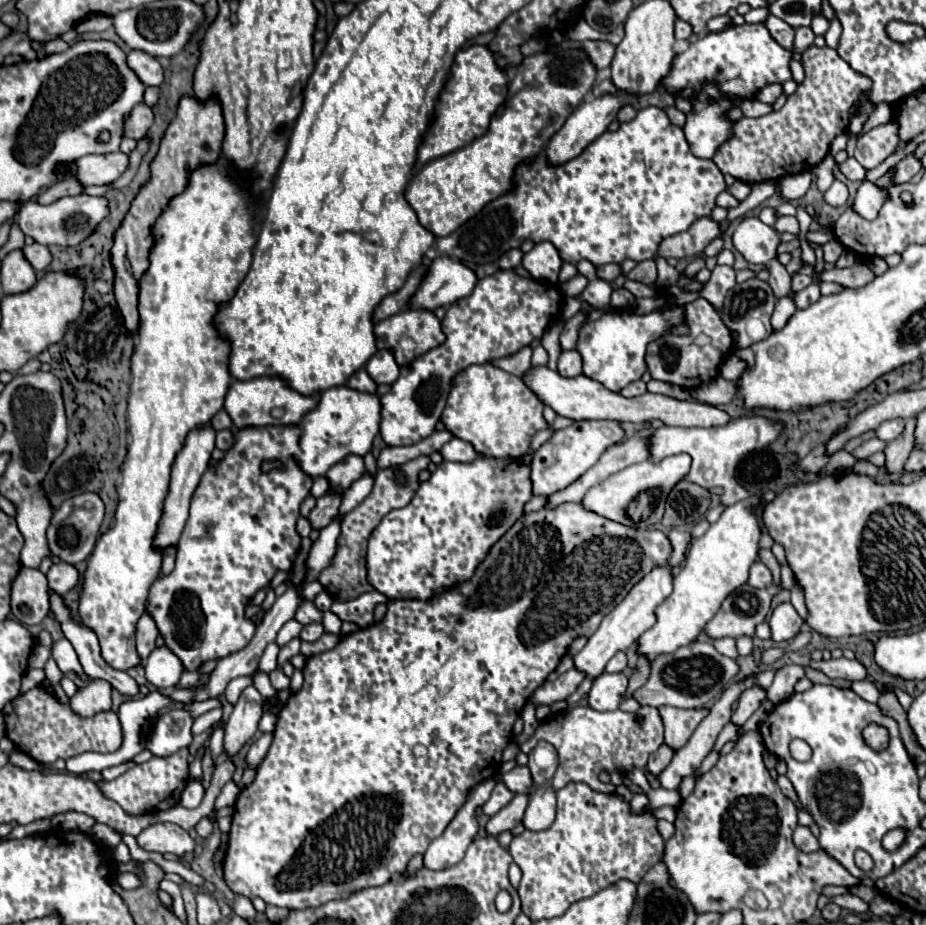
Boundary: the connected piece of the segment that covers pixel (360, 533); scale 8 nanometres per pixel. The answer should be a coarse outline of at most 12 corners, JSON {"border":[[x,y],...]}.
{"border":[[428,456],[378,470],[370,496],[342,520],[320,584],[352,600],[366,580],[372,530],[418,490]]}

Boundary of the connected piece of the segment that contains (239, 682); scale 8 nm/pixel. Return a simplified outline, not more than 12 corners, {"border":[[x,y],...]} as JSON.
{"border":[[252,676],[232,680],[226,700],[236,704],[242,690],[254,684]]}

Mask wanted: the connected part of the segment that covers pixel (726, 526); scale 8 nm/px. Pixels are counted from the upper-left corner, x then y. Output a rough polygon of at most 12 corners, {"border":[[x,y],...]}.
{"border":[[756,494],[692,544],[656,624],[654,660],[696,640],[758,558]]}

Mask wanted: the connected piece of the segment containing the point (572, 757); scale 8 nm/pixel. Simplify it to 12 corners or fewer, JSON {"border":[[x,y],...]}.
{"border":[[572,706],[532,740],[560,758],[556,790],[644,768],[664,738],[652,706]]}

